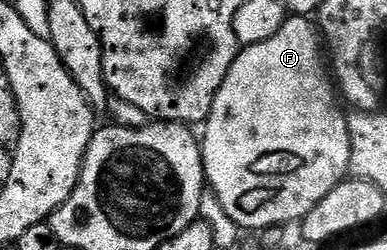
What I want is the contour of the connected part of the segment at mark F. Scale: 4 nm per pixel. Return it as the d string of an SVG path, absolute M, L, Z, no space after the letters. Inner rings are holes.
M288 16L281 29L269 41L259 42L257 45L240 50L238 57L226 75L225 81L221 85L221 89L218 90L217 97L214 98L214 105L211 106L210 116L203 127L205 135L201 137L204 176L210 190L211 187L213 189L212 194L214 198L220 201L220 205L223 207L225 213L242 230L263 229L293 221L295 223L300 222L350 172L351 142L349 141L347 115L339 107L340 100L328 68L327 71L325 69L323 59L319 53L319 47L321 51L321 39L316 24L306 16Z

